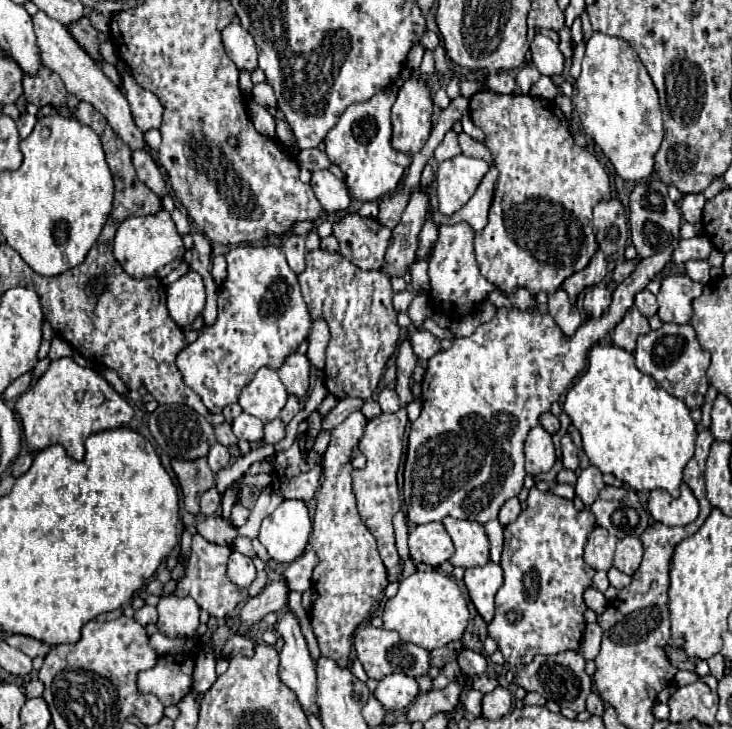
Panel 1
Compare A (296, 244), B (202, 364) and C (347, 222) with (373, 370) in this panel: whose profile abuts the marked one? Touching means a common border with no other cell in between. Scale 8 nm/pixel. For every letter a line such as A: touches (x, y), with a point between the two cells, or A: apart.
A: touches (305, 264)
B: touches (304, 298)
C: touches (356, 264)

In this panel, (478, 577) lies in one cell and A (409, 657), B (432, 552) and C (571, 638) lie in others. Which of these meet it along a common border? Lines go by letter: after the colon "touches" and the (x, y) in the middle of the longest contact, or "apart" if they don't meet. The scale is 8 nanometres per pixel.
A: apart
B: apart
C: touches (497, 591)

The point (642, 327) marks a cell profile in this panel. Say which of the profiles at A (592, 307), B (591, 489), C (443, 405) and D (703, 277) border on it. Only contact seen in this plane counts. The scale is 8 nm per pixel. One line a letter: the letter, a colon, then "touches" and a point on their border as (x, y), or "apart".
A: apart
B: apart
C: touches (620, 320)
D: apart

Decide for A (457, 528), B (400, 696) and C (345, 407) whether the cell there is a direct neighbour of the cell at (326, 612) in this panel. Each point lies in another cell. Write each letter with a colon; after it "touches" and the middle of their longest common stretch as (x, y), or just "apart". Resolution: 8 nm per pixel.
A: apart
B: apart
C: touches (344, 419)

